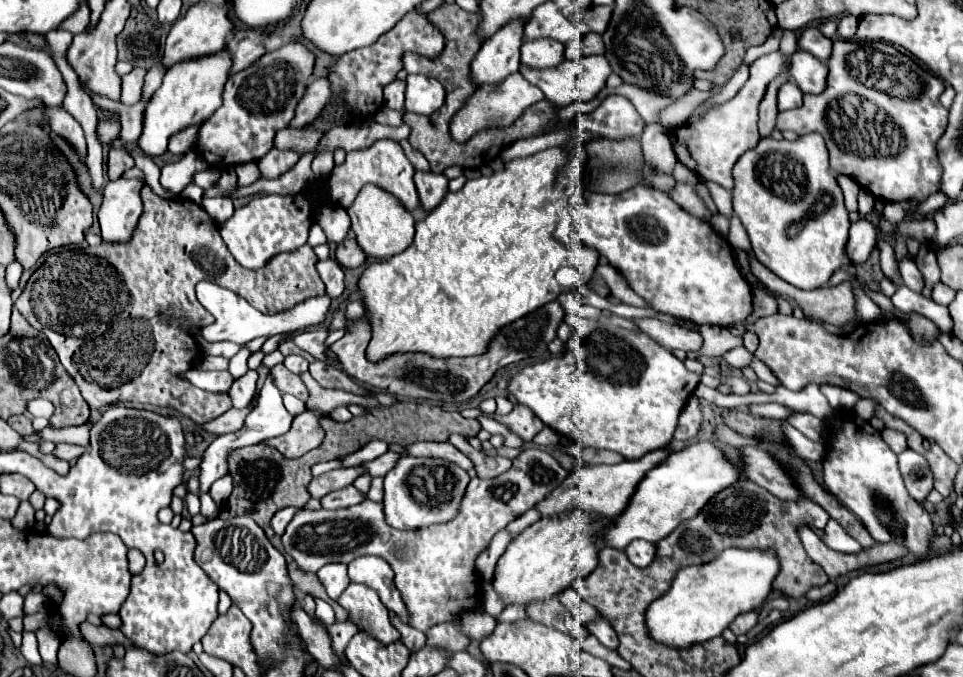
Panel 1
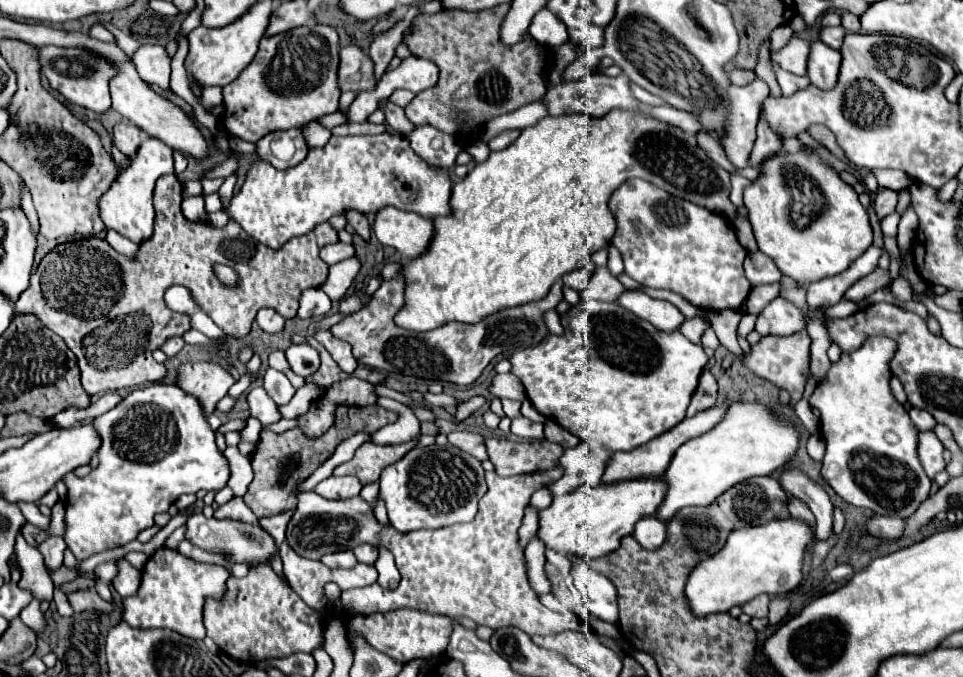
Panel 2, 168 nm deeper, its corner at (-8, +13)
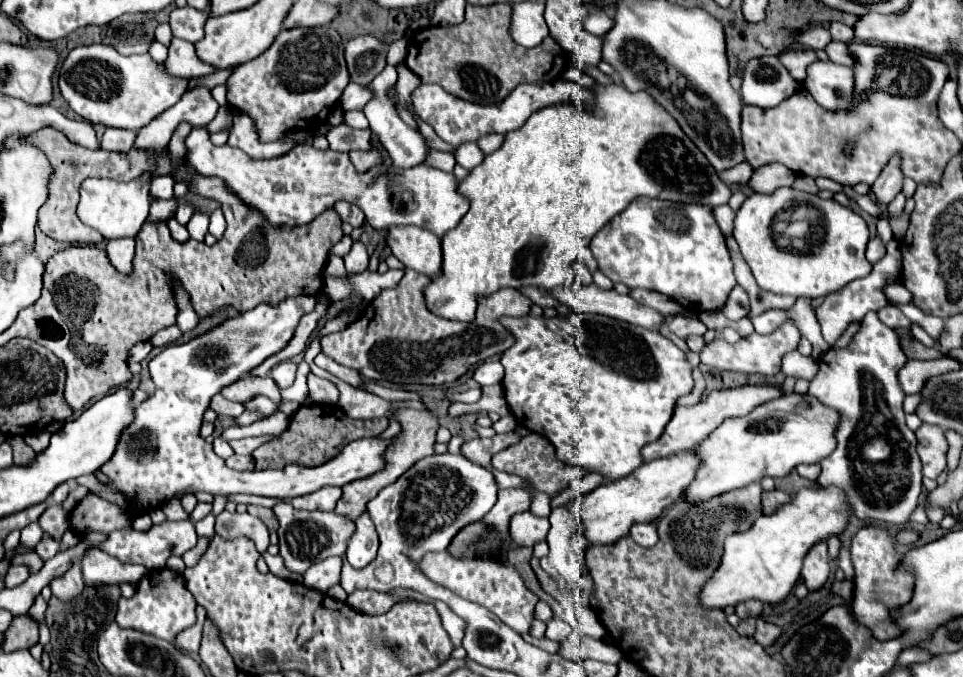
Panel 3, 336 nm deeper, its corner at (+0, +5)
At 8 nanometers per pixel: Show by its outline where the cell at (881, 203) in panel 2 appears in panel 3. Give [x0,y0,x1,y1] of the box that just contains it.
[872,155,904,205]

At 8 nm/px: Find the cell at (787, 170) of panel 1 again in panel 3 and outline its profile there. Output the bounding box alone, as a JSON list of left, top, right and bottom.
[734,187,872,299]

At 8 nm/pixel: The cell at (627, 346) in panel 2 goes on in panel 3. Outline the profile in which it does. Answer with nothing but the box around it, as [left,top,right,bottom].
[500,315,694,479]

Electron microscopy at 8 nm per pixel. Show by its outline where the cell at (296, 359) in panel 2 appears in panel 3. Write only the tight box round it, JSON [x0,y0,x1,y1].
[270,361,296,389]

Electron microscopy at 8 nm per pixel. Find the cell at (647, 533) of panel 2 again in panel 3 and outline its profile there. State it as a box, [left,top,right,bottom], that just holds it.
[630,523,658,547]

